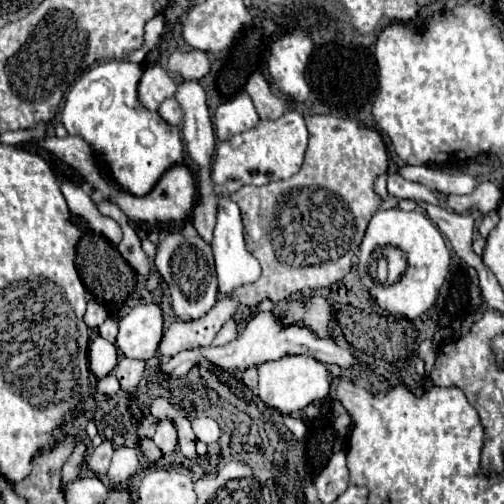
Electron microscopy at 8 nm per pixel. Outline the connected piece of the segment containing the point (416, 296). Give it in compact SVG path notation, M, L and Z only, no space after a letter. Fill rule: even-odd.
M379 210L373 214L373 218L367 226L367 232L359 244L357 274L359 274L363 288L369 292L369 296L377 304L377 308L381 308L393 316L415 320L417 316L421 316L435 304L439 288L443 286L449 272L450 261L451 254L445 246L443 234L435 226L435 222L431 218L427 218L423 212L419 212L419 210L413 210L413 212ZM383 246L397 246L399 250L403 250L407 254L407 270L399 278L399 282L391 284L391 286L375 284L375 280L371 280L371 276L367 272L369 262L371 262L371 252L375 248L383 248Z

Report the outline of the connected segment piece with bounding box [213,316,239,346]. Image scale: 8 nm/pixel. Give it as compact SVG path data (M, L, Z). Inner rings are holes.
M235 316L229 318L229 320L223 324L223 328L219 330L219 334L215 336L213 344L215 344L215 346L219 346L219 344L227 344L229 340L233 340L233 338L237 336L237 328L239 328L239 320L237 320Z

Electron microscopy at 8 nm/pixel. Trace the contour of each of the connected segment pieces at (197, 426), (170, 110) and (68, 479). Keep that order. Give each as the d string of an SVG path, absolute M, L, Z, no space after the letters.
M205 416L203 418L193 418L191 426L193 426L195 436L205 444L215 444L219 440L219 436L221 436L219 424L213 418L205 418Z
M167 98L161 106L159 106L159 114L165 122L173 124L173 126L181 126L183 122L183 110L179 108L179 102L175 98Z
M77 444L77 448L73 450L73 454L69 456L67 464L61 470L63 476L63 484L71 484L75 482L79 476L83 476L83 464L85 464L85 444Z

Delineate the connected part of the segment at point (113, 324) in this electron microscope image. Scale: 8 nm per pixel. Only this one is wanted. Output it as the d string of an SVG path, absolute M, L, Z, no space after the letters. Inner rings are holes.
M107 316L107 320L99 326L99 334L101 334L103 338L107 338L109 342L113 342L115 336L117 336L117 318Z

